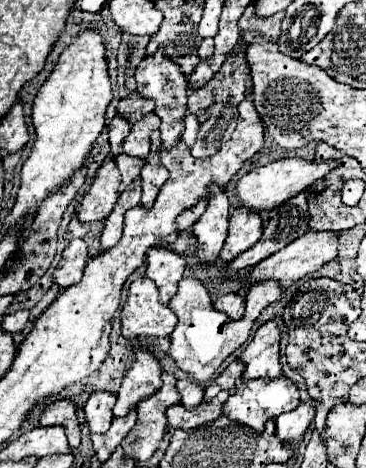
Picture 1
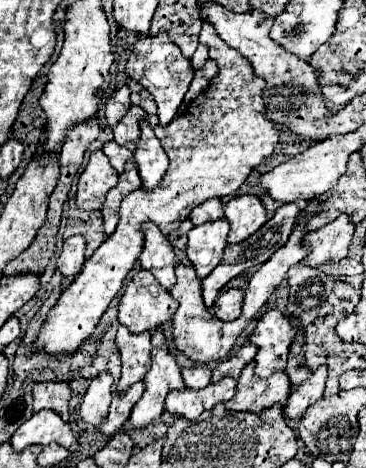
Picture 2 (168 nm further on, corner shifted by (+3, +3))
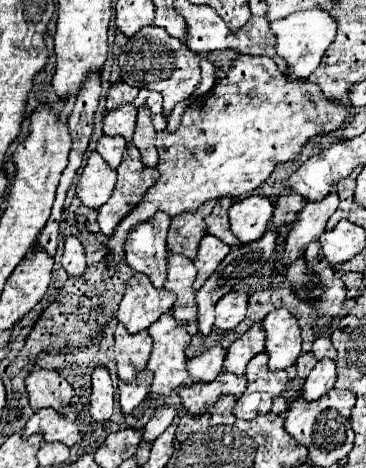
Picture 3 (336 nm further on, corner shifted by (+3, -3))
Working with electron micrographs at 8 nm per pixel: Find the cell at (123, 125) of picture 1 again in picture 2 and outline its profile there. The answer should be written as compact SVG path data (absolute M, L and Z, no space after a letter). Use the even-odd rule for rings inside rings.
M121 88L121 90L117 90L117 92L107 100L107 104L105 104L105 118L107 118L109 128L115 128L117 122L123 118L123 114L125 114L125 112L129 110L129 106L131 106L131 104L121 104L121 102L117 102L117 98L127 98L125 94L129 94L127 88Z

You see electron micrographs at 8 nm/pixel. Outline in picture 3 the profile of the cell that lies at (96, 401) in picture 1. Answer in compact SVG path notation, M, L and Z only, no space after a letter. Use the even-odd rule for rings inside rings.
M95 368L93 374L93 394L91 394L91 416L97 422L105 422L113 414L113 384L107 368Z

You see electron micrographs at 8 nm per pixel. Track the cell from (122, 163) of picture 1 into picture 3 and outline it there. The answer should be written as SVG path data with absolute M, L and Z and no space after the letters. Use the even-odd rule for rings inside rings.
M101 136L101 140L97 142L97 152L111 168L117 168L121 164L125 146L127 142L123 140L123 136Z

